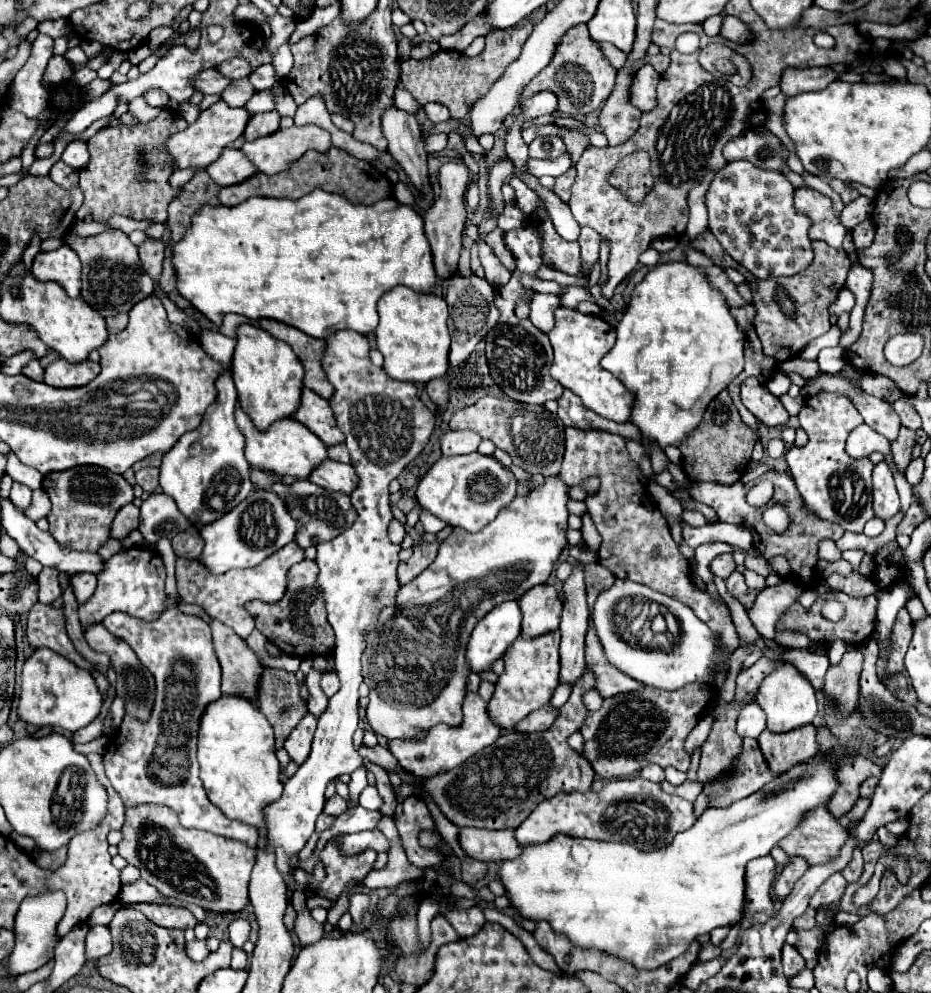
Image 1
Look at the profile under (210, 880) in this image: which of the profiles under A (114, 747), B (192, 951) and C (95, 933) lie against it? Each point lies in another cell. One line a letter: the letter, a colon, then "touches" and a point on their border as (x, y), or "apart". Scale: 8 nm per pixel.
A: touches (191, 827)
B: apart
C: apart

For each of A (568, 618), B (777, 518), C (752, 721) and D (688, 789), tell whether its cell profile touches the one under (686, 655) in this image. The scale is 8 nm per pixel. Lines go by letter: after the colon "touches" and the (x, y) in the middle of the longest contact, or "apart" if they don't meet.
A: touches (590, 614)
B: apart
C: apart
D: apart

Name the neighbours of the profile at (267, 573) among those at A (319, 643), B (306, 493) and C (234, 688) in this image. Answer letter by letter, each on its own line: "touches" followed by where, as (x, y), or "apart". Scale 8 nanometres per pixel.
A: touches (270, 603)
B: touches (298, 545)
C: touches (230, 627)

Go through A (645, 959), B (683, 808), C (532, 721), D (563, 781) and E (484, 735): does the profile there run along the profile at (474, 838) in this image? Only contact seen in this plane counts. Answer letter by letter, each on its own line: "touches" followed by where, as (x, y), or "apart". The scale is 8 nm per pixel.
A: touches (515, 857)
B: touches (516, 838)
C: apart
D: touches (486, 828)
E: apart

